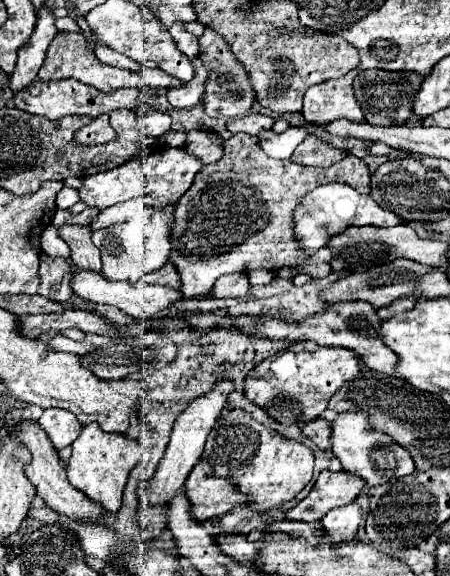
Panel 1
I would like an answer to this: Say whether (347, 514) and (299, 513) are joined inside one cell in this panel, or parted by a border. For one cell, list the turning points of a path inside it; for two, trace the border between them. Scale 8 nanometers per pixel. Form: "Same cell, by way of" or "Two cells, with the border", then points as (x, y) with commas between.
Two cells, with the border (321, 521), (332, 509), (337, 509), (342, 505), (349, 505), (350, 503), (352, 503), (352, 501), (355, 501), (358, 498)

